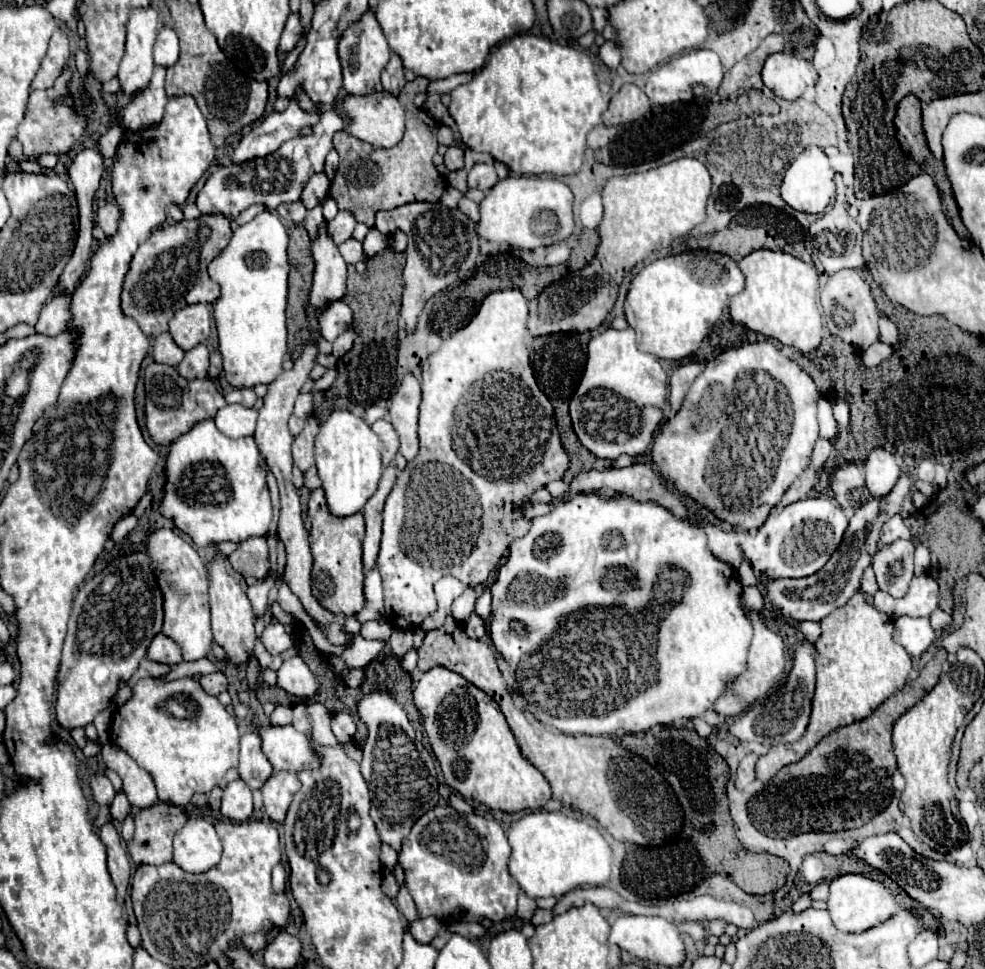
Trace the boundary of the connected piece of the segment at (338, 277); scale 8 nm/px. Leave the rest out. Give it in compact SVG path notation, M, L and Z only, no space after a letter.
M323 225L317 241L313 241L313 259L315 259L315 275L313 287L309 293L309 303L315 311L321 311L325 303L333 303L333 299L343 299L347 289L347 263L343 261L337 245L327 235Z

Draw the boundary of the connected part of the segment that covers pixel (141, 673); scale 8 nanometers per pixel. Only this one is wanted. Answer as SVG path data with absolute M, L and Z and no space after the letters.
M141 659L139 663L139 669L133 673L133 677L129 681L125 681L125 685L131 685L133 681L137 679L143 679L143 677L157 677L157 675L167 675L171 667L167 665L161 665L161 663L153 663L149 659Z

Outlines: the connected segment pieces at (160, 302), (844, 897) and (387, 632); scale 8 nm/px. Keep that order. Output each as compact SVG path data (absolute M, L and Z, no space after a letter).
M201 215L193 221L177 221L159 227L135 251L121 291L121 311L135 319L147 337L167 331L173 313L193 303L213 303L219 285L207 275L209 261L229 243L231 225L225 215Z
M847 873L837 877L831 883L831 895L827 899L827 911L831 913L833 925L843 933L863 933L871 927L881 925L889 917L893 917L897 911L901 911L901 905L893 899L893 895L885 889L883 883L873 881L869 877Z
M367 621L361 627L361 635L365 639L389 639L391 637L393 627L387 621Z

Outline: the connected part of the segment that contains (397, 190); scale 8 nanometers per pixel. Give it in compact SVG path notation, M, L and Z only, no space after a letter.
M417 77L409 81L401 93L399 103L405 107L405 137L389 149L375 149L373 145L349 135L347 131L339 131L333 137L333 145L341 157L335 179L331 183L329 195L337 201L341 211L349 211L359 223L373 227L375 213L379 209L395 209L413 201L439 201L445 191L445 179L433 167L433 155L437 153L437 127L439 123L431 119L425 109L413 105L413 97L425 91L429 81L425 77Z

